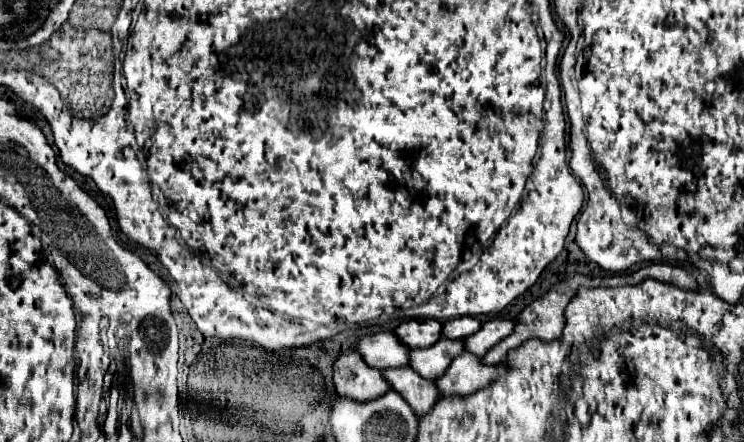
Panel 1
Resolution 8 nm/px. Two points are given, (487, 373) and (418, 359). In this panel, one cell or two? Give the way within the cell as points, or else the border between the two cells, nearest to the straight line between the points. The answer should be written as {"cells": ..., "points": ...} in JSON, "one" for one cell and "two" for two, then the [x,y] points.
{"cells":"two","points":[[434,381],[437,378],[440,378],[447,371],[447,368],[449,368],[451,362],[464,351]]}

